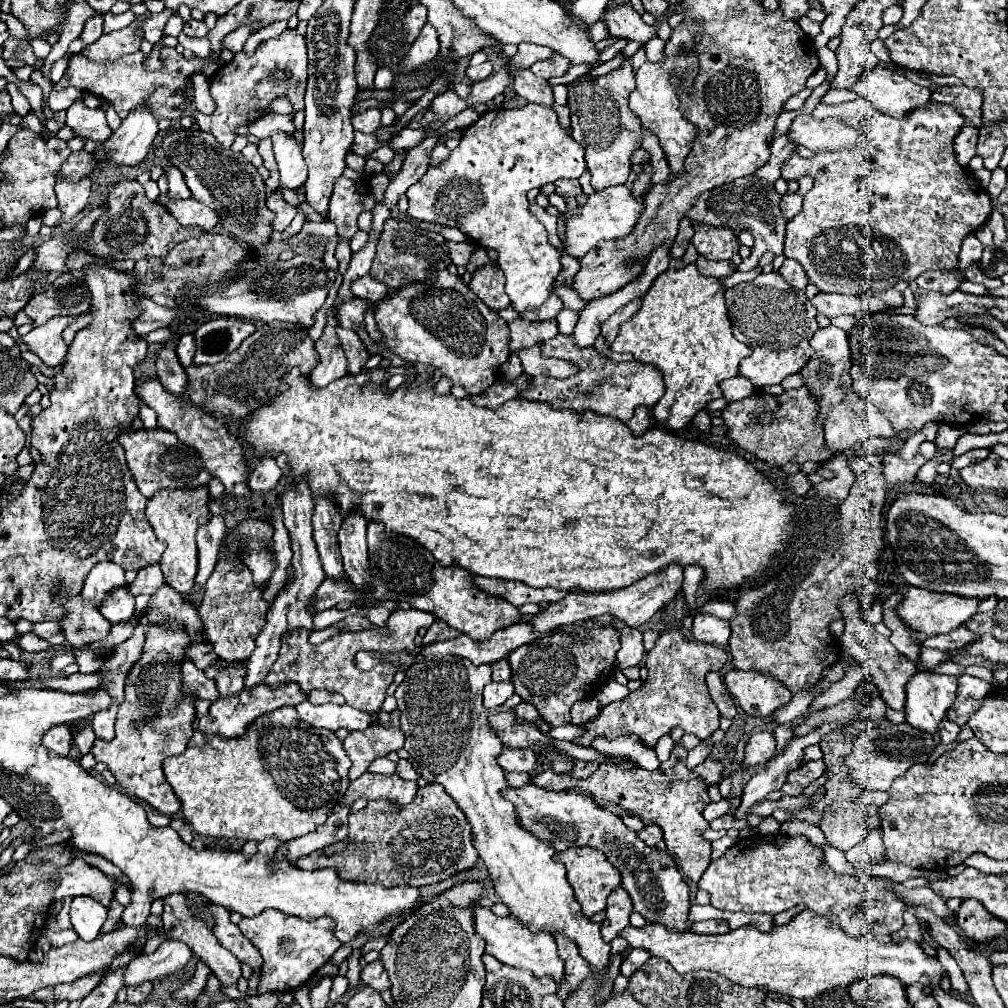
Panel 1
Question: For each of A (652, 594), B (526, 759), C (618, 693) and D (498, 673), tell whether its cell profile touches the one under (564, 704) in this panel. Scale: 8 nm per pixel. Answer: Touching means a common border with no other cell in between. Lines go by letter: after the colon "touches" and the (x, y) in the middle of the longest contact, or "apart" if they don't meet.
A: touches (564, 624)
B: apart
C: touches (604, 683)
D: touches (510, 668)

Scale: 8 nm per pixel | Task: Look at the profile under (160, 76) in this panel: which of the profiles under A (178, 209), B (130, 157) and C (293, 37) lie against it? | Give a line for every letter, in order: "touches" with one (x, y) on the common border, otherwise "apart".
A: apart
B: touches (149, 107)
C: touches (187, 103)

